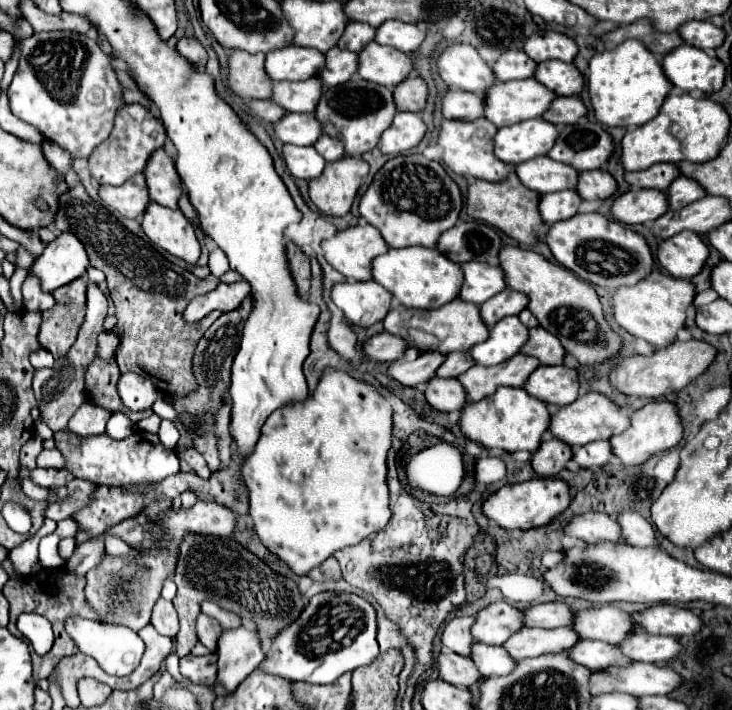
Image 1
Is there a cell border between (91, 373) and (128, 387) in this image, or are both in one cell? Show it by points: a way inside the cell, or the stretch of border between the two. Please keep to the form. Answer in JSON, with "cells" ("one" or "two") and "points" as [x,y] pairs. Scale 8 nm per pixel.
{"cells":"two","points":[[122,374],[116,386],[120,398],[123,400],[124,406],[128,407],[128,410],[134,412],[152,410]]}

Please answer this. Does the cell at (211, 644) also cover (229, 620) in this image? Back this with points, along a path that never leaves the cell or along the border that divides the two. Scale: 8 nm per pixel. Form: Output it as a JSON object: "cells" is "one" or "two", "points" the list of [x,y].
{"cells":"two","points":[[202,612],[205,615],[208,615],[209,617],[215,619],[215,621],[221,626],[222,632]]}

